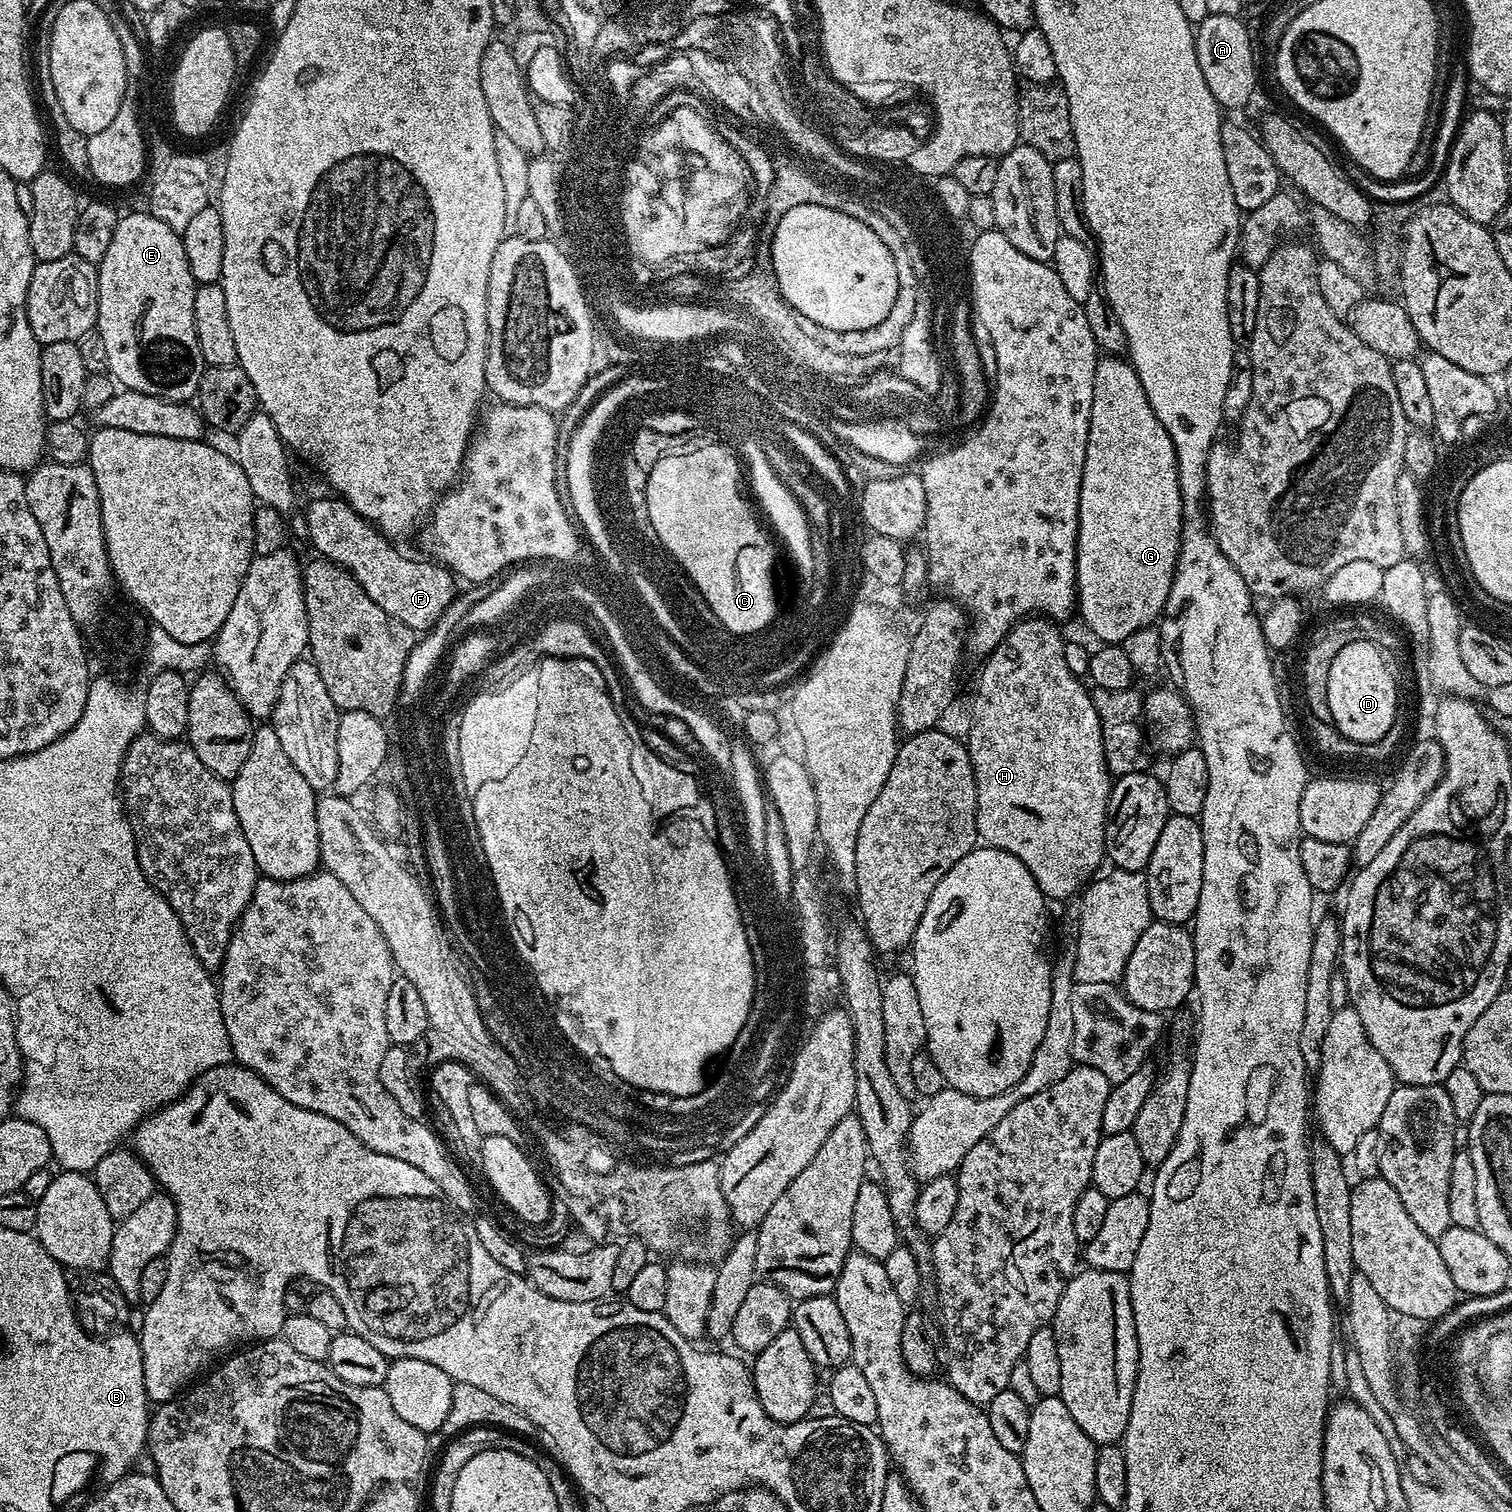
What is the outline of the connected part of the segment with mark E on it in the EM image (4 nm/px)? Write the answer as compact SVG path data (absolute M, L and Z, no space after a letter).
M129 212L121 215L116 222L114 238L106 250L106 258L102 258L102 262L98 266L98 275L100 281L98 282L98 314L96 315L95 331L99 332L102 338L104 363L112 379L129 392L141 392L167 400L191 401L196 395L206 365L202 358L202 350L198 350L198 334L194 334L194 294L198 285L194 274L190 274L190 262L186 262L183 235L170 230L170 226L166 226L166 222L154 218L151 212Z

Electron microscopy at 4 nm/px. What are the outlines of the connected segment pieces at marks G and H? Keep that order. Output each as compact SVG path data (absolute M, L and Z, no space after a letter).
M1101 355L1094 370L1094 398L1090 410L1090 430L1086 442L1086 462L1082 470L1082 486L1080 487L1080 529L1076 539L1076 603L1078 616L1084 619L1084 624L1104 644L1123 645L1130 634L1155 625L1159 621L1166 598L1170 594L1170 586L1174 578L1174 570L1180 553L1180 535L1184 525L1182 510L1182 494L1178 486L1178 458L1174 450L1174 442L1170 442L1170 434L1158 422L1150 402L1146 398L1146 390L1142 390L1142 382L1135 368L1127 359L1118 356Z
M1036 614L1023 620L1017 620L1016 625L1004 635L1002 643L983 661L984 669L981 670L980 677L976 680L976 697L972 700L972 725L968 728L966 743L976 783L977 837L987 847L1006 850L1010 854L1014 854L1014 858L1018 858L1018 862L1022 862L1022 866L1026 866L1026 870L1030 870L1034 882L1038 882L1040 893L1049 901L1064 900L1063 902L1068 902L1101 871L1100 863L1105 863L1104 823L1108 817L1108 796L1112 793L1114 777L1108 770L1108 760L1104 756L1102 726L1098 722L1098 714L1094 710L1092 692L1089 689L1084 689L1085 681L1081 677L1075 676L1070 670L1070 666L1066 666L1066 658L1064 657L1066 640L1065 637L1060 637L1060 632L1056 628L1059 627L1053 621L1041 618Z

